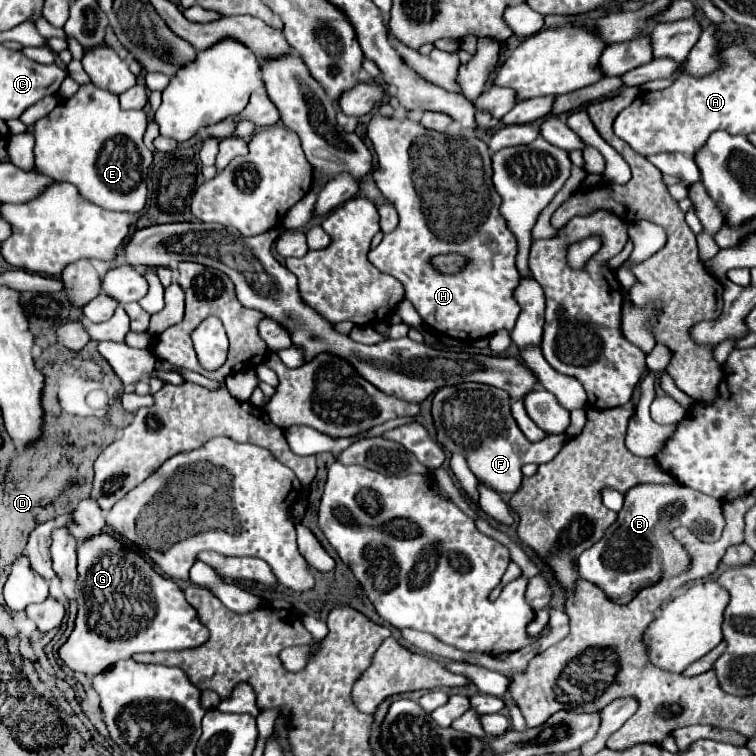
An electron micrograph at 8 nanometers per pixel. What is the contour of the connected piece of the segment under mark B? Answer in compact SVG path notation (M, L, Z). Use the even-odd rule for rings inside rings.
M660 483L660 485L640 485L626 491L626 501L616 517L616 523L608 529L614 531L612 537L600 539L592 549L586 549L578 559L578 575L606 591L606 595L616 603L628 603L634 595L662 579L664 575L678 575L688 567L688 555L678 543L678 557L674 557L674 537L672 529L688 527L702 541L717 541L724 529L722 501L702 495L680 483ZM650 551L658 553L660 569L658 575L646 575L644 563L650 561Z

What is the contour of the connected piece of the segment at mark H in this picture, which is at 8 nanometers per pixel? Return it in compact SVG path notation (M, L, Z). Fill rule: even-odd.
M374 115L368 123L368 139L378 155L378 167L372 177L382 195L392 201L400 215L400 223L392 233L386 233L382 243L368 253L372 265L382 273L388 273L402 281L406 299L418 309L428 327L440 335L452 337L452 333L464 335L464 339L476 341L490 337L500 329L514 329L520 315L520 307L514 299L514 289L520 283L516 269L518 241L506 227L506 219L500 213L500 195L492 185L492 161L488 145L478 137L454 139L444 133L426 131L412 117L382 117ZM440 253L462 253L470 257L468 269L456 275L442 275L430 267L430 257Z

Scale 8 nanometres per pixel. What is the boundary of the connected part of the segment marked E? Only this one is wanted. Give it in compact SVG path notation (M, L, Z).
M94 83L80 85L78 93L70 99L64 99L54 107L46 117L34 123L36 137L36 169L54 181L68 181L80 189L80 193L110 211L128 211L138 213L146 205L146 175L148 165L152 163L152 151L144 145L142 137L146 131L146 113L144 111L126 111L118 103L118 95L106 89L96 87Z

